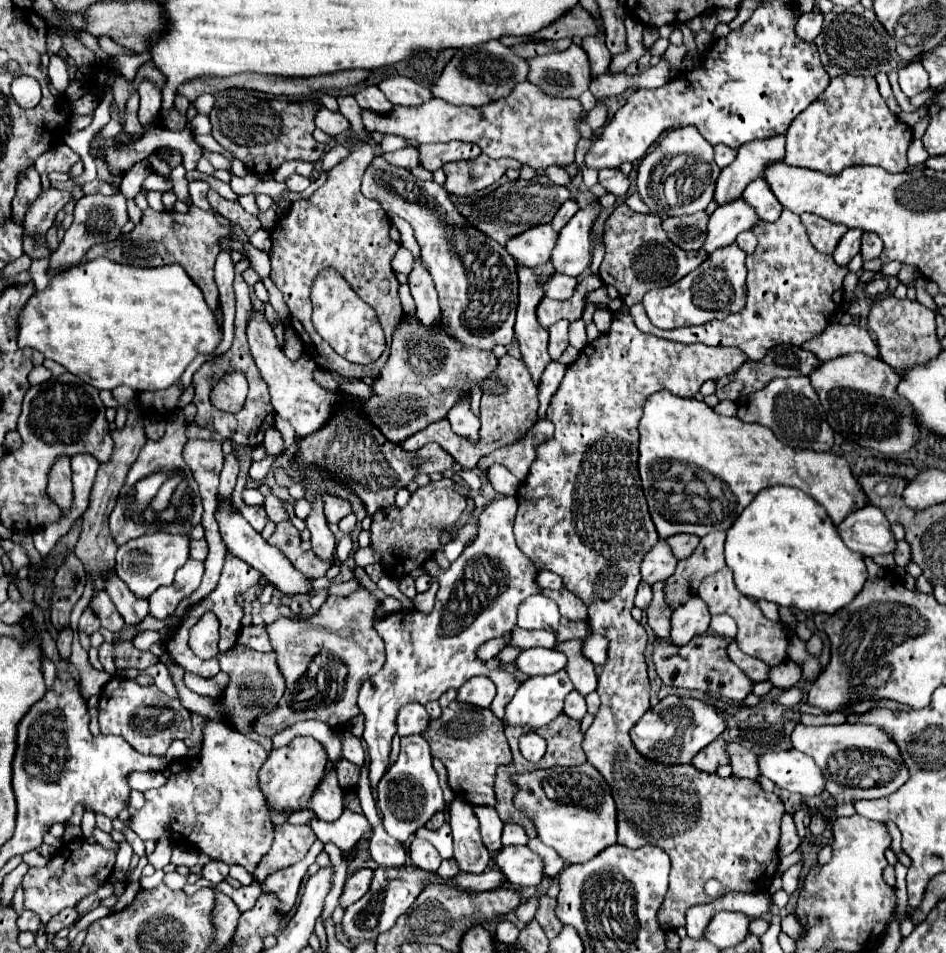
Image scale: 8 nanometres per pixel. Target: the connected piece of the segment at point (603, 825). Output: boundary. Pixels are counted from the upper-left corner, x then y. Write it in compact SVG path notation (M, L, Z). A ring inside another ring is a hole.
M573 765L573 767L553 767L537 769L531 773L513 775L511 781L519 781L519 793L515 793L515 803L519 809L529 815L537 827L539 839L545 845L551 845L565 861L585 863L591 857L599 855L609 845L617 843L617 809L611 797L611 789L603 775L591 765ZM527 777L527 779L517 779ZM549 785L549 795L545 793Z

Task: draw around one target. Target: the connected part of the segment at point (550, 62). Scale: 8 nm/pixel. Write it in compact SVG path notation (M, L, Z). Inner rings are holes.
M571 45L567 51L529 59L529 81L543 87L545 93L551 97L579 97L583 91L589 89L589 83L591 83L587 53L581 47Z

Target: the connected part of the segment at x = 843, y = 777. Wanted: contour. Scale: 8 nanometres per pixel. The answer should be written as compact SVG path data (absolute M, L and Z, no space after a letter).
M841 723L821 727L797 725L791 735L791 741L795 749L811 755L823 769L827 791L833 795L837 803L879 799L897 791L909 779L909 767L905 765L897 743L877 725L867 723Z

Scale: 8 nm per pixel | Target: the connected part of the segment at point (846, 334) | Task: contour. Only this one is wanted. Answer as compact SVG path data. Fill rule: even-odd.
M831 323L819 337L813 337L803 345L803 349L815 353L821 361L831 361L849 353L865 353L869 357L879 357L879 347L867 329L857 325L835 325Z

